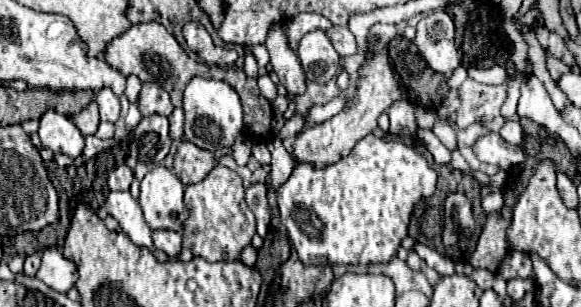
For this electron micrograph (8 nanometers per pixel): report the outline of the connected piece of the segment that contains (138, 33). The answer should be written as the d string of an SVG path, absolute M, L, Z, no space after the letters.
M139 23L125 31L121 37L113 39L105 51L105 61L115 67L121 75L137 75L143 83L159 83L169 95L175 107L181 107L181 97L185 85L195 77L213 77L207 63L191 59L177 39L159 23Z

